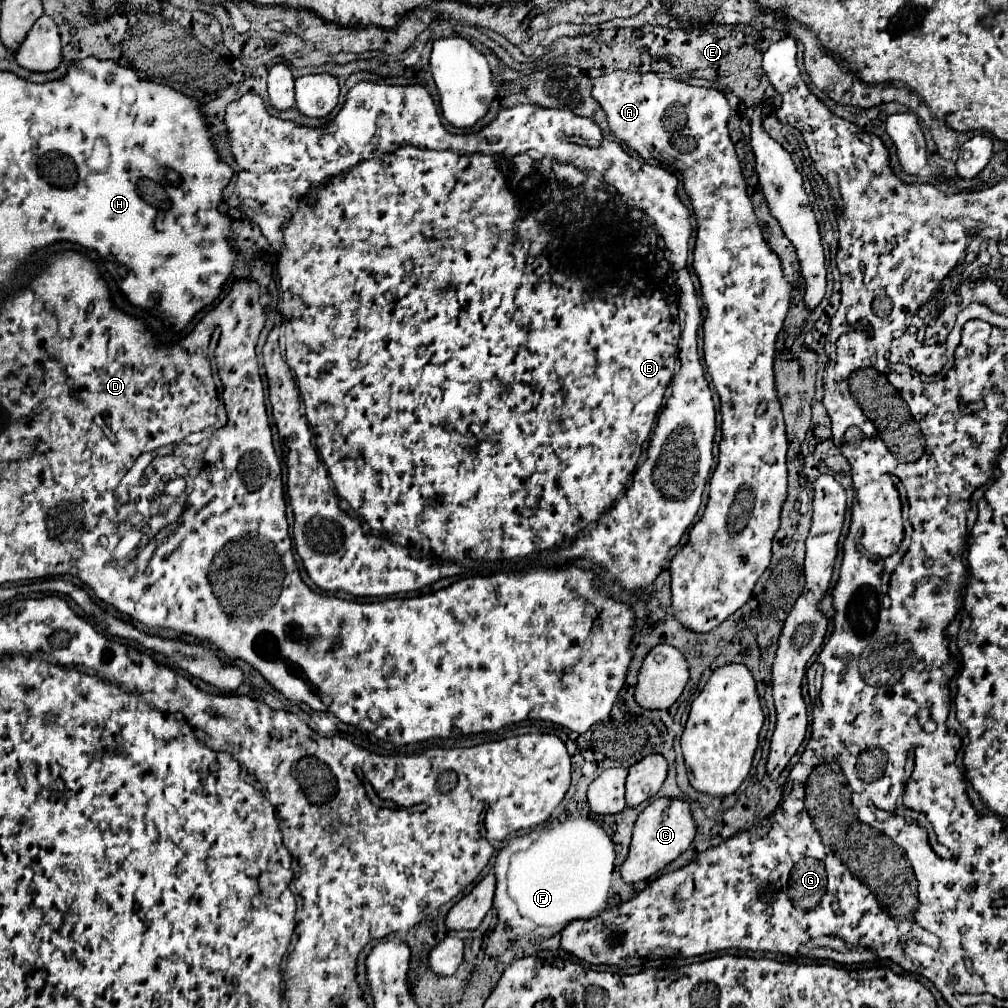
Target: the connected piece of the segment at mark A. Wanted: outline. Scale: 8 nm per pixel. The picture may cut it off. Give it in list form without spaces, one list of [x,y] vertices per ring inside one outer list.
[[[612,71],[606,73],[602,77],[594,79],[594,87],[592,87],[592,97],[600,103],[600,107],[604,109],[606,117],[608,117],[608,127],[614,139],[618,139],[626,149],[636,151],[640,157],[644,159],[658,159],[666,165],[670,165],[674,171],[678,171],[682,175],[682,185],[686,195],[690,197],[694,215],[696,215],[696,247],[694,247],[694,271],[700,279],[702,285],[702,305],[704,305],[704,363],[708,367],[708,373],[712,377],[712,383],[720,395],[720,413],[722,413],[722,441],[720,441],[720,455],[718,455],[718,465],[712,473],[710,479],[710,499],[708,505],[704,509],[704,515],[700,517],[700,521],[692,527],[690,535],[688,535],[688,543],[674,555],[672,563],[670,563],[670,573],[672,573],[672,611],[676,615],[676,619],[680,619],[680,623],[684,623],[684,627],[688,627],[690,631],[696,633],[710,633],[714,627],[718,627],[724,619],[728,619],[734,611],[738,611],[752,595],[752,589],[756,585],[756,581],[760,579],[760,575],[766,571],[768,563],[770,563],[770,549],[772,549],[772,537],[780,527],[780,511],[782,505],[786,501],[786,489],[788,489],[788,475],[786,475],[786,433],[784,433],[784,421],[782,421],[782,411],[768,411],[766,409],[766,401],[776,401],[776,389],[774,389],[774,371],[772,371],[772,363],[774,363],[774,345],[776,345],[776,337],[782,329],[786,311],[788,311],[788,303],[790,303],[790,293],[792,293],[792,285],[786,281],[784,273],[782,273],[782,263],[778,259],[778,255],[770,249],[770,245],[766,243],[762,229],[758,227],[754,209],[752,209],[752,201],[746,193],[746,181],[738,163],[738,157],[734,153],[734,143],[730,139],[728,133],[728,115],[730,115],[730,105],[724,97],[722,91],[718,89],[706,89],[706,87],[692,87],[684,81],[666,77],[662,73],[636,73],[636,71]]]

